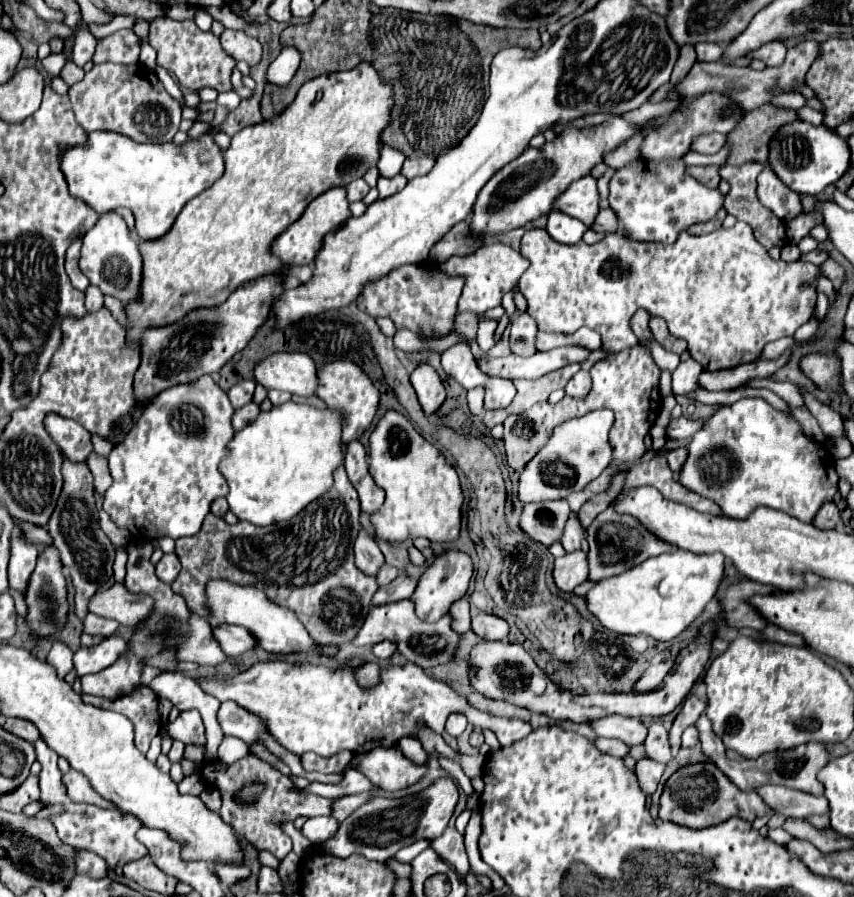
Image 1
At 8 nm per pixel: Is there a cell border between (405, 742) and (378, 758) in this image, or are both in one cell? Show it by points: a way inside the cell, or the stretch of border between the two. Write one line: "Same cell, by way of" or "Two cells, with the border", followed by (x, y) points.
Two cells, with the border (398, 744), (400, 746), (400, 749), (402, 749), (402, 751), (412, 761), (415, 761), (417, 764), (424, 764), (425, 762), (427, 762)

